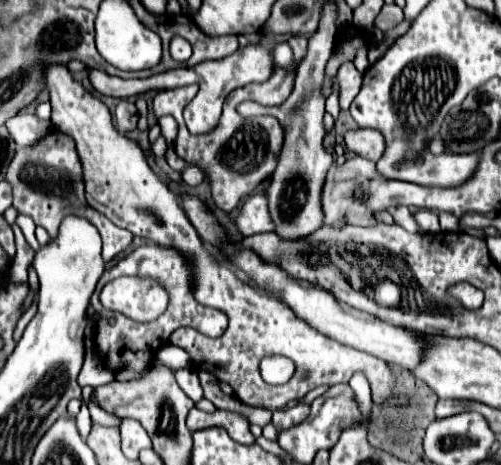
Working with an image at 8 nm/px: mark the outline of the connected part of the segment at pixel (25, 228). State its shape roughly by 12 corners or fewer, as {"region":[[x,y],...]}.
{"region":[[18,214],[16,224],[22,228],[26,242],[34,252],[40,244],[34,236],[34,222]]}

